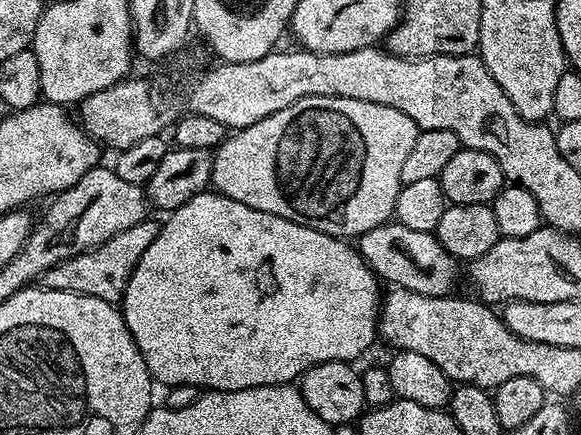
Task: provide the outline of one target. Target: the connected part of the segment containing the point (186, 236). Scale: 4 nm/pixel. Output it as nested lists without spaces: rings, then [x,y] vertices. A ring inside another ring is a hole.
[[[205,190],[190,198],[190,202],[186,202],[181,208],[176,208],[161,223],[158,238],[154,238],[146,254],[138,258],[138,266],[134,266],[124,291],[122,301],[124,321],[146,362],[153,381],[157,385],[164,384],[163,386],[189,384],[197,390],[237,392],[258,386],[299,381],[306,370],[322,362],[335,360],[356,362],[372,343],[377,343],[382,284],[372,271],[372,267],[360,257],[359,251],[348,244],[351,243],[347,239],[307,228],[298,222],[290,222],[278,214],[266,214],[262,210],[242,206],[242,202],[234,202],[234,198],[226,198],[215,190]]]

